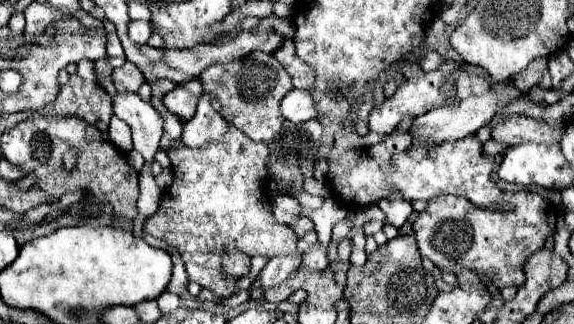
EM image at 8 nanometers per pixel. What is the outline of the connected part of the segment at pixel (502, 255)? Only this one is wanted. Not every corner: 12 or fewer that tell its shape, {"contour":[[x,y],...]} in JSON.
{"contour":[[520,190],[508,212],[430,198],[414,222],[422,256],[452,274],[524,284],[556,210]]}

